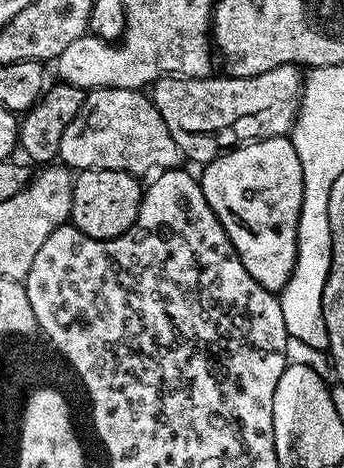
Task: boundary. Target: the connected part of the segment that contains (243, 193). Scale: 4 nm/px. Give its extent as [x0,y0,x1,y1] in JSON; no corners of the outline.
[199,135,302,293]

